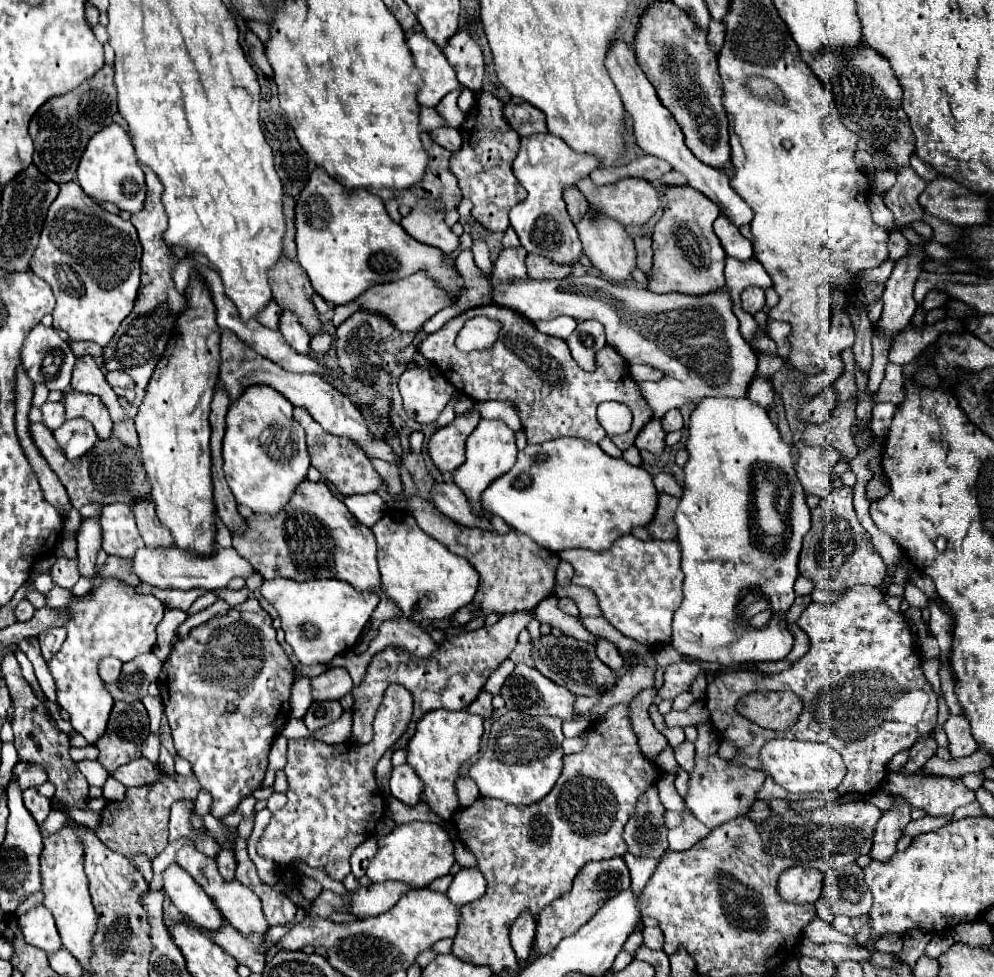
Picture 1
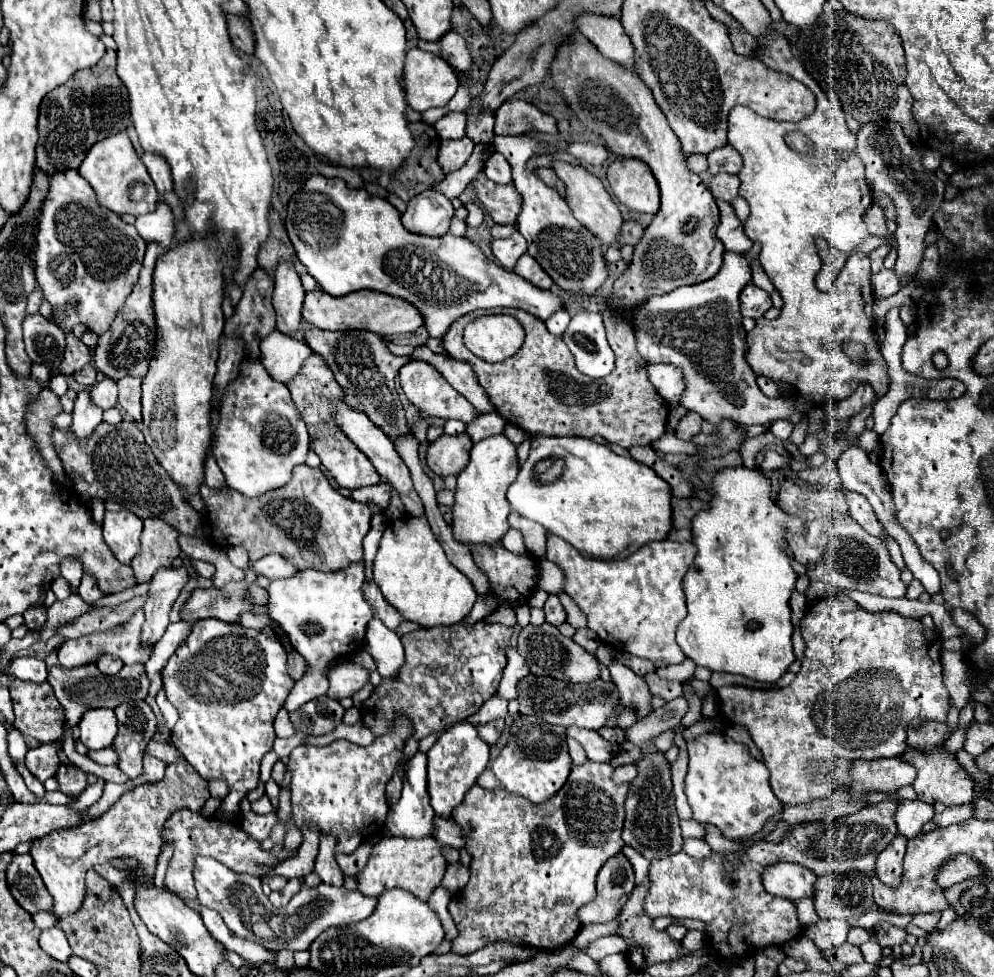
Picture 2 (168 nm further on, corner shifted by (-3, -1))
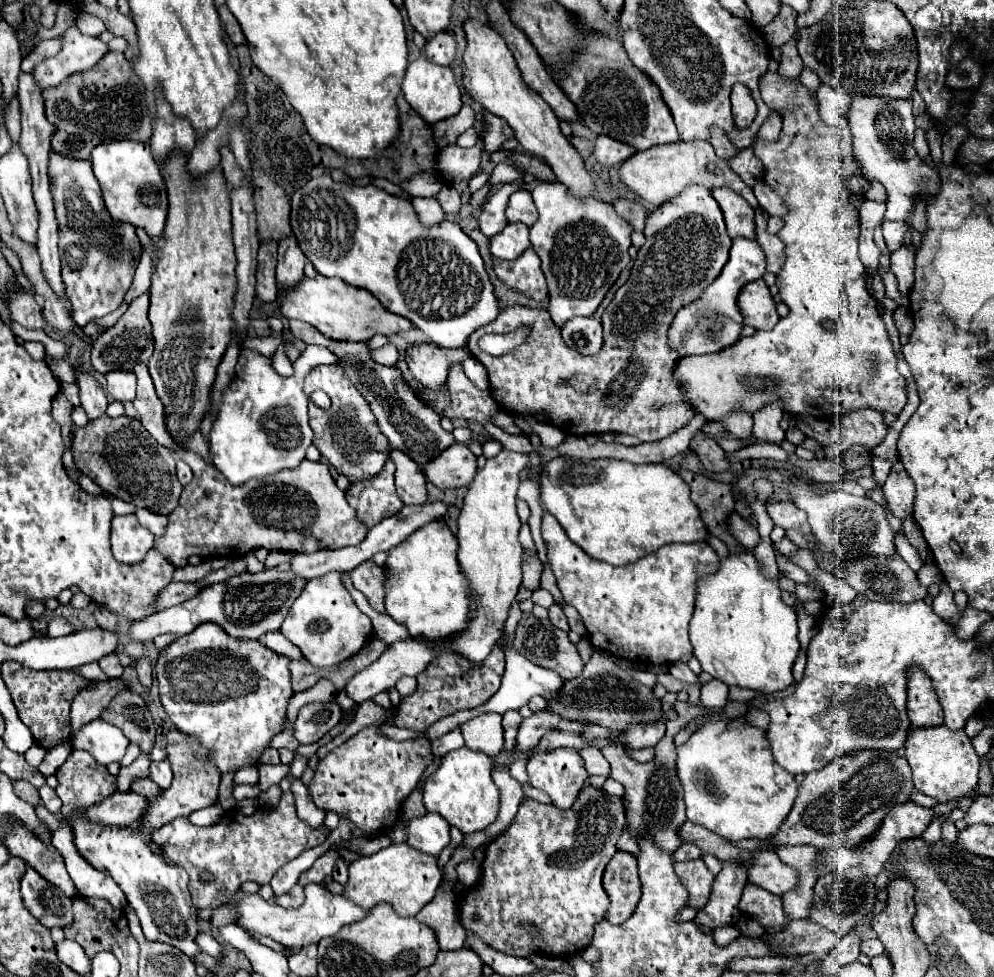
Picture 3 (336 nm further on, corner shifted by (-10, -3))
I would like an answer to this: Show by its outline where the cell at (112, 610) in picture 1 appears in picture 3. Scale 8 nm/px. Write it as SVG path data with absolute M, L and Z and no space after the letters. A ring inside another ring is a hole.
M93 720L73 736L71 746L73 750L89 752L97 764L109 766L111 762L119 762L125 756L129 740L117 726L105 720Z

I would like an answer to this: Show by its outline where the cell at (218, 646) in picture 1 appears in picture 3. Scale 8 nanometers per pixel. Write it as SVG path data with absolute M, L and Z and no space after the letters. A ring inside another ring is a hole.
M201 624L191 634L177 638L161 650L155 670L159 680L159 698L167 716L173 720L175 728L183 734L197 736L201 744L211 750L211 758L221 772L257 766L257 758L267 748L269 740L283 730L287 704L293 696L289 658L269 650L257 640L235 640L215 624Z

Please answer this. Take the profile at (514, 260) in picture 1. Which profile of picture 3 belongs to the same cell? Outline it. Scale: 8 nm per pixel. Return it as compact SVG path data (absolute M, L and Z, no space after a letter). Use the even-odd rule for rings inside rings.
M509 222L503 232L489 238L491 242L491 254L501 260L515 260L519 254L523 254L531 242L529 242L529 228L523 222Z

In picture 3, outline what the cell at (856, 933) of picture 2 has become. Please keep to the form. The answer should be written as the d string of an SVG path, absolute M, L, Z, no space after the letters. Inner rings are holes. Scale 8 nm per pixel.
M871 938L871 940L863 940L863 944L861 944L861 952L867 954L869 958L873 958L873 956L885 954L885 948L883 948L883 944L881 944L877 938Z

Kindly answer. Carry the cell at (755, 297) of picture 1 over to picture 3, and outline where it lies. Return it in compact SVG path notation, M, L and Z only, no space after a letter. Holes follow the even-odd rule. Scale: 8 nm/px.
M763 278L745 284L739 292L739 310L743 316L743 324L753 326L755 330L771 330L779 314L775 310L775 300Z

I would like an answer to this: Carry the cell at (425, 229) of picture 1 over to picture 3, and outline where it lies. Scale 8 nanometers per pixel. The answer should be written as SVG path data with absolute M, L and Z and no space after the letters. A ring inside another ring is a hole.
M413 198L411 202L413 202L413 208L419 214L419 220L425 226L437 224L437 222L441 222L445 218L445 212L443 212L443 208L439 206L439 202L435 198Z

